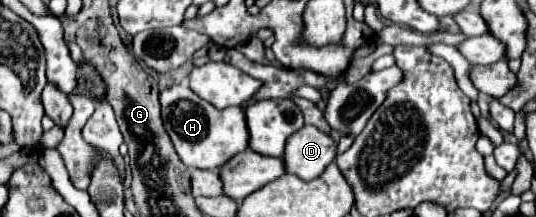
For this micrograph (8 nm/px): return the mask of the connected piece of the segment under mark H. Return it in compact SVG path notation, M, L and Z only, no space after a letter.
M172 85L160 93L164 127L184 165L194 169L220 169L230 157L248 149L248 125L242 107L216 109L200 99L188 85Z

